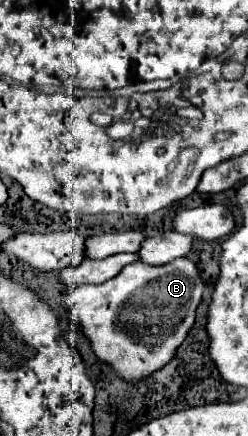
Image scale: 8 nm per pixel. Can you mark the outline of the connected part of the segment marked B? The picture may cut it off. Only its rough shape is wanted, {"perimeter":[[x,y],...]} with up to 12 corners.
{"perimeter":[[185,257],[67,291],[127,383],[173,361],[203,281]]}

